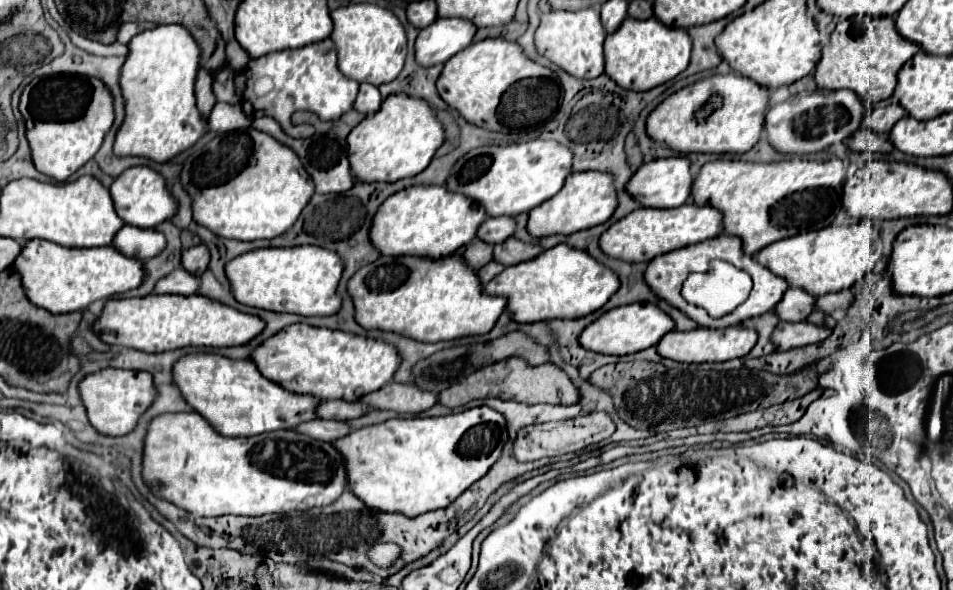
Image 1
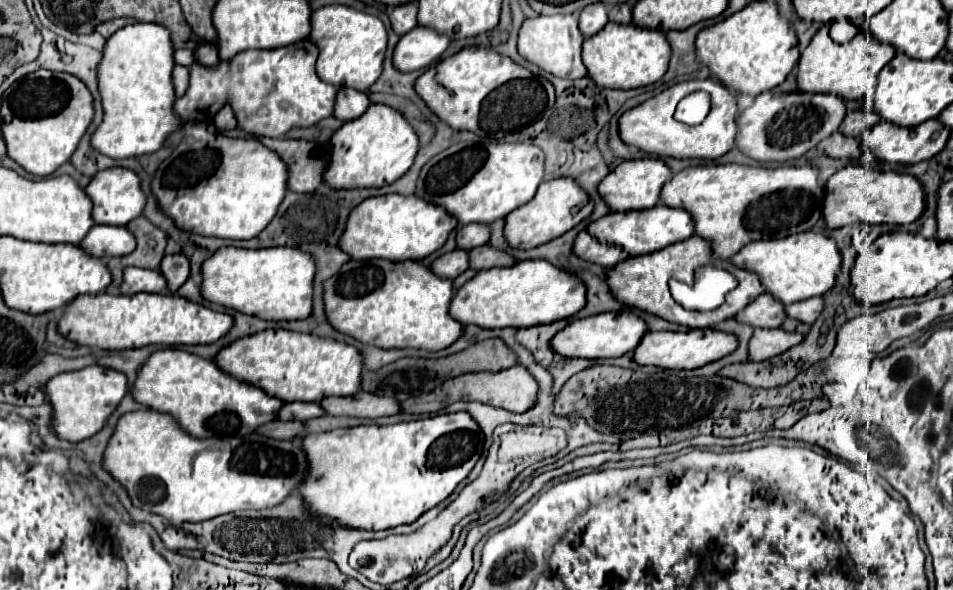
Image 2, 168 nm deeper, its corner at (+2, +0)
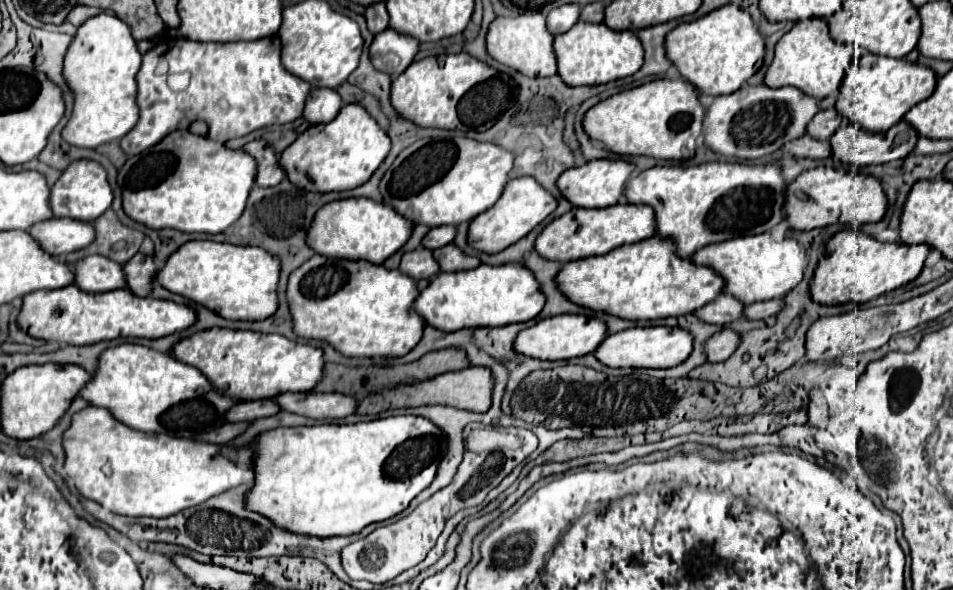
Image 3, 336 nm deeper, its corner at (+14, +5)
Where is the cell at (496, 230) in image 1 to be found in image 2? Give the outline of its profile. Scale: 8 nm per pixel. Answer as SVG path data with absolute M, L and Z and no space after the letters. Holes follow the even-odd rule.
M465 224L457 230L457 248L471 250L475 246L487 244L491 238L491 228L487 224Z

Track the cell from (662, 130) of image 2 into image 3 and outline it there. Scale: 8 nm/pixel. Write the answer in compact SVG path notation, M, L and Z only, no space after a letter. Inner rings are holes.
M655 79L639 87L611 95L609 99L593 105L583 115L583 129L589 135L589 139L601 141L607 151L617 155L645 155L645 157L667 159L667 161L683 161L695 155L695 141L703 131L703 115L705 115L705 109L701 107L693 85L689 85L683 79L675 79L675 81Z

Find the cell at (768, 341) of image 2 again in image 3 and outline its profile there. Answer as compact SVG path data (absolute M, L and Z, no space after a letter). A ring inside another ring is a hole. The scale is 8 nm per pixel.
M721 329L705 341L703 349L709 363L719 363L729 359L731 353L737 349L737 345L739 345L739 333L731 329Z

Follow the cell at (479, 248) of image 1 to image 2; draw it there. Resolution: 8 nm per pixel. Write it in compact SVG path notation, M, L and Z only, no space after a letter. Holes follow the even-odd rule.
M461 248L443 254L431 264L431 270L441 278L457 278L467 268L469 268L469 252Z

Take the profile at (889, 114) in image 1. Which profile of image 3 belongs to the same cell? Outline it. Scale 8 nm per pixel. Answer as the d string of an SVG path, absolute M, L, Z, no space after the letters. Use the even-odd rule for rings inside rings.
M825 109L825 111L819 111L813 117L813 121L809 121L805 133L813 139L827 141L839 129L841 123L843 123L843 115L839 115L835 109Z

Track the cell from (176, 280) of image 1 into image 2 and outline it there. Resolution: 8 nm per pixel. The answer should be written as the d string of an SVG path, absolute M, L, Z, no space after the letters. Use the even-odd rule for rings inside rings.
M127 268L125 280L121 286L123 294L139 294L139 292L157 292L167 294L167 280L159 270L141 270L141 268Z

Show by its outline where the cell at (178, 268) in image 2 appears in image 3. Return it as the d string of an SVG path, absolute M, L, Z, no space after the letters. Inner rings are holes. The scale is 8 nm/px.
M143 253L133 255L125 265L123 265L123 273L125 273L125 285L131 293L143 297L151 291L153 285L153 275L155 275L157 267L153 265L153 257L147 257Z

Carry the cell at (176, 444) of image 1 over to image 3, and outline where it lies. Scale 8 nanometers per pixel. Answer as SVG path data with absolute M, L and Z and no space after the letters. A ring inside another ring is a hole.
M85 407L71 417L69 429L63 433L63 475L75 485L75 489L101 507L121 513L127 517L169 517L187 507L199 505L213 495L219 495L241 483L253 483L253 449L251 447L233 447L233 445L215 445L199 443L191 439L169 437L163 433L143 433L129 429L119 423L107 409Z

